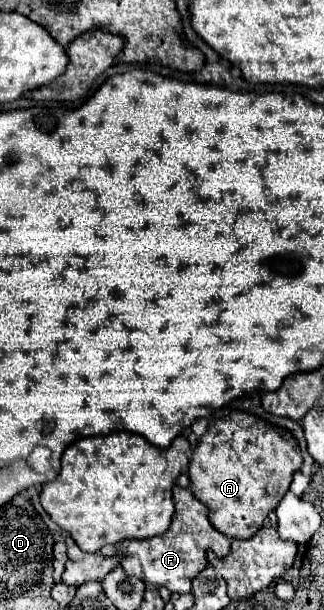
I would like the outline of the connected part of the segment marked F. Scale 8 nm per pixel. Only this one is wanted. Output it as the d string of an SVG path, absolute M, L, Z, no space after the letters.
M175 485L173 503L173 521L163 535L155 535L143 541L129 539L121 543L121 567L125 573L135 575L137 579L155 587L167 587L175 593L189 593L193 577L207 567L207 549L215 551L217 557L225 557L229 553L231 539L227 539L209 523L209 509L201 501L197 501L189 489Z

